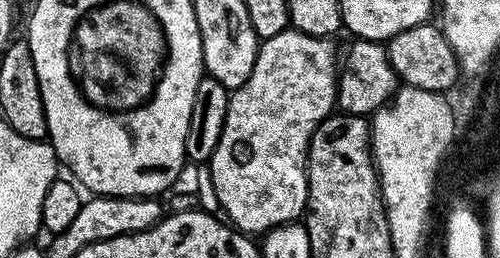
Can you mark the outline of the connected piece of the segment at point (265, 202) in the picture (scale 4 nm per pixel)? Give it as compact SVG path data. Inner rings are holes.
M292 28L266 38L258 45L255 68L251 68L247 84L229 95L223 136L219 136L219 144L207 169L215 184L218 207L222 211L225 209L224 217L242 234L264 236L276 226L296 223L306 213L309 141L318 124L334 113L337 104L339 50L337 54L333 44L328 38L307 36Z

